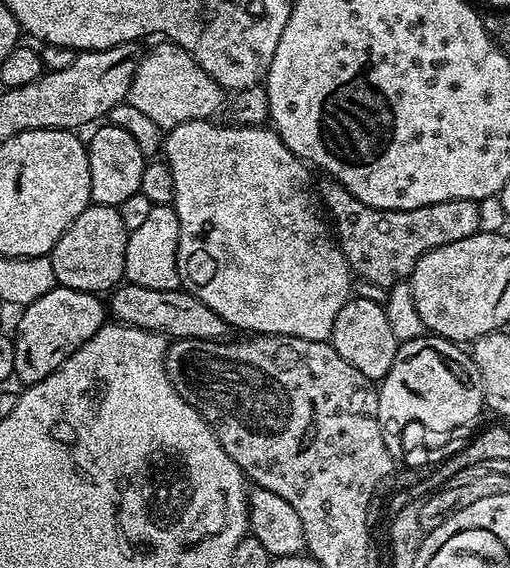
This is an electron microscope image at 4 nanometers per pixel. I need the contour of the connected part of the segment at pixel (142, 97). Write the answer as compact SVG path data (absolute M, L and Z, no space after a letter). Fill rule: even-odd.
M164 40L139 59L136 74L129 86L127 102L144 116L151 117L163 131L167 131L188 120L211 119L224 97L226 94L222 86L200 68L186 49Z

